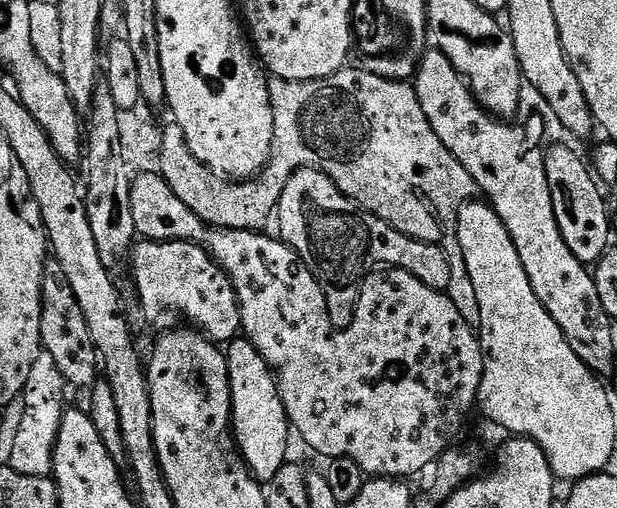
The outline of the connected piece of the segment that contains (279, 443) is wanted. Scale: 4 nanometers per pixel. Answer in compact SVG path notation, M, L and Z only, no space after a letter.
M246 339L228 341L229 353L223 356L223 372L229 375L229 412L233 415L233 436L245 459L244 467L254 477L268 480L286 459L285 439L291 436L291 425L277 397L275 377L265 360Z

